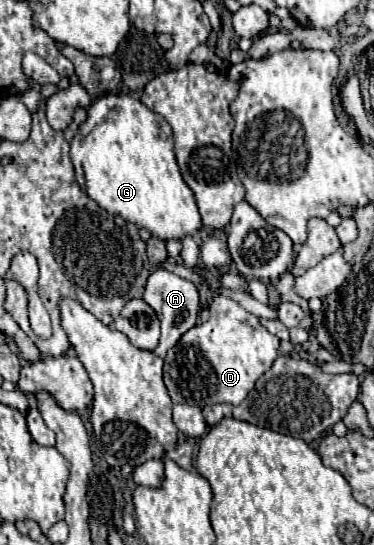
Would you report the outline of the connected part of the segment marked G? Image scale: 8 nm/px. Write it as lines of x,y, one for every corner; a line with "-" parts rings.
122,92
100,96
88,106
88,116
80,124
72,142
84,146
82,168
86,176
86,192
100,208
104,208
110,214
122,216
124,220
136,224
138,228
150,230
152,236
162,240
184,238
200,230
202,222
194,194
182,180
180,168
174,158
172,128
160,114
154,114
150,108
146,108
146,104

